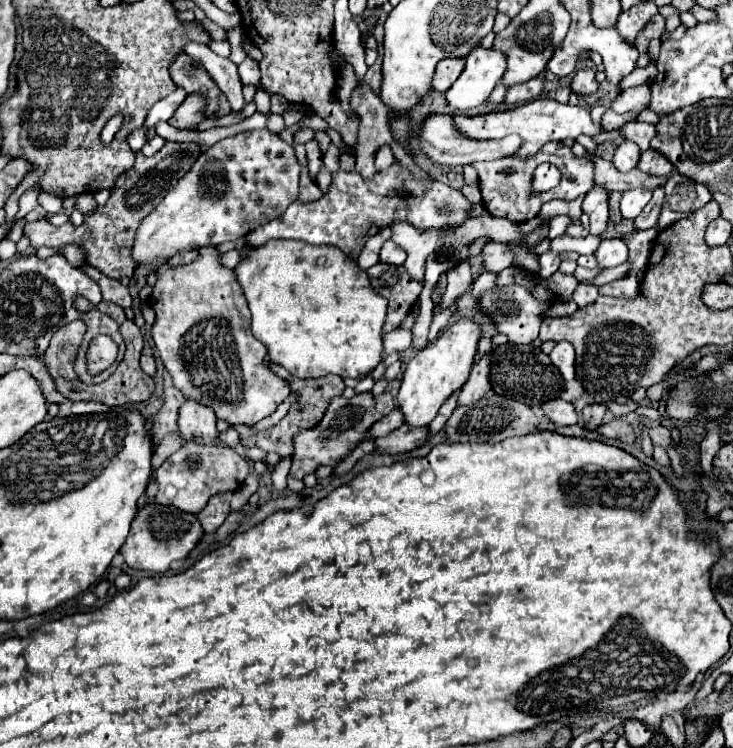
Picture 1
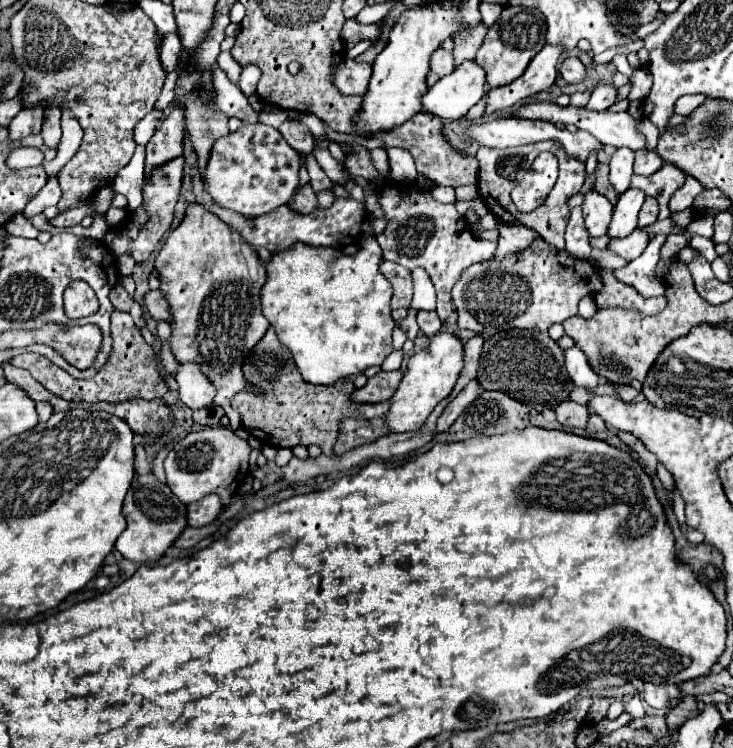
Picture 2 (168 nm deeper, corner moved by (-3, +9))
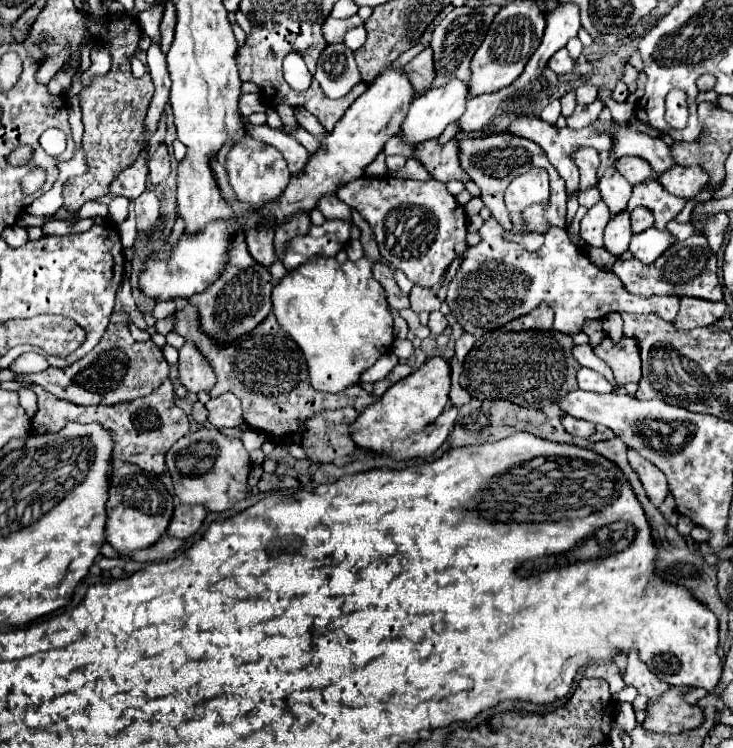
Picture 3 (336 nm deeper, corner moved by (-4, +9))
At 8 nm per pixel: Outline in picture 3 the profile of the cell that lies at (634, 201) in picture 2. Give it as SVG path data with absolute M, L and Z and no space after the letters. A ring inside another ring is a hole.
M621 212L613 216L605 228L605 250L613 256L621 256L631 242L631 224L629 212Z

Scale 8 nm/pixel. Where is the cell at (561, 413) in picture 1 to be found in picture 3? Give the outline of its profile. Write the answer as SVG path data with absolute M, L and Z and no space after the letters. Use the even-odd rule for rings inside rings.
M565 416L563 418L563 428L573 434L573 436L581 436L581 438L589 438L591 434L595 434L595 424L585 422L585 420L577 420L573 416Z

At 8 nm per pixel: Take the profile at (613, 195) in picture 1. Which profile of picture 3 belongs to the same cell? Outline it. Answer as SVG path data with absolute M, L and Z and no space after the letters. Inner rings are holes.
M577 148L571 154L571 158L581 174L581 190L591 188L589 182L593 182L593 186L597 186L597 168L599 168L597 150L595 148Z

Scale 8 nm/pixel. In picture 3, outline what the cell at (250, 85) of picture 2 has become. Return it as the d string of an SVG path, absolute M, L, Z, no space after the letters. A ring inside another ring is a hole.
M241 94L239 106L241 106L241 114L245 118L251 116L251 114L255 114L255 112L267 112L267 106L263 104L261 94Z

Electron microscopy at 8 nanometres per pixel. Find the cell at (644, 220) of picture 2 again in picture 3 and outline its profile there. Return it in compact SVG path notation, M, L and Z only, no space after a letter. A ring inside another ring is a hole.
M643 208L631 210L631 230L633 230L633 234L639 234L639 232L651 228L651 226L653 226L653 214L651 212L647 212Z

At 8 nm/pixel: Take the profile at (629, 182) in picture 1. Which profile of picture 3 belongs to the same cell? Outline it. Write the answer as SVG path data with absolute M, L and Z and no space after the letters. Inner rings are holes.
M673 166L657 180L679 198L695 198L709 186L709 176L699 166Z

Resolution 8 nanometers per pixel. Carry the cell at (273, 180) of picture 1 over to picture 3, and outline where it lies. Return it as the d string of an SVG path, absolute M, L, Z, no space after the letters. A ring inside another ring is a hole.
M245 136L237 146L231 146L231 152L227 156L227 172L229 172L229 182L241 202L251 204L253 208L261 208L265 202L271 202L285 190L285 186L291 180L289 168L281 152L273 146L267 146L251 136Z

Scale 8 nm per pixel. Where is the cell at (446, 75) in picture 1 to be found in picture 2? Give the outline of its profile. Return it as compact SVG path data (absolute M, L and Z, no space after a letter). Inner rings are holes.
M436 50L432 54L432 62L430 62L430 76L428 76L428 86L434 86L434 82L438 82L440 78L444 78L446 74L450 74L454 70L454 58L452 52L448 50Z

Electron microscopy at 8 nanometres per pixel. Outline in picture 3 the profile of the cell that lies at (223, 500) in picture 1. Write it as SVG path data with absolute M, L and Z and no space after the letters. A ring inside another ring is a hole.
M177 504L175 510L173 510L173 518L169 522L169 530L167 534L173 536L173 538L189 538L193 536L199 526L203 524L207 512L203 506L183 506L183 504Z

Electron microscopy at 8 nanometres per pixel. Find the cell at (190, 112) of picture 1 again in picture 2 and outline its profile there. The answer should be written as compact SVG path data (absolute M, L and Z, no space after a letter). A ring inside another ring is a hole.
M184 106L172 108L170 114L160 122L160 126L146 146L146 170L160 166L184 152L184 112Z

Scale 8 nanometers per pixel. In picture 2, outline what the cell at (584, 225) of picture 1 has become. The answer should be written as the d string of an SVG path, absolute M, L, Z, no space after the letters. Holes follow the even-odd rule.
M574 208L570 222L566 226L566 250L568 254L572 254L574 258L584 258L588 260L590 256L590 244L588 244L588 230L584 226L584 218L582 218L582 208Z

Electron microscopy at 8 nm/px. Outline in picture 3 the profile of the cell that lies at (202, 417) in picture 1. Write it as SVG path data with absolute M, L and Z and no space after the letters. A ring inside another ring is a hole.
M185 342L179 350L179 376L181 384L195 394L199 390L211 390L215 384L213 366L205 360L197 346L193 346L193 342Z

